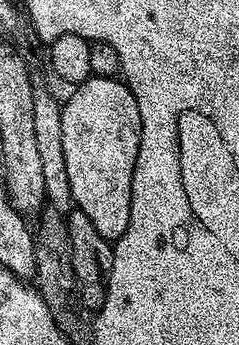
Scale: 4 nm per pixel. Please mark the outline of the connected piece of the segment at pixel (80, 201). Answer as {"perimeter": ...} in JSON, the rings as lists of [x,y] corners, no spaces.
{"perimeter":[[[90,76],[85,82],[72,87],[73,95],[64,99],[61,108],[61,119],[63,120],[63,157],[67,159],[67,180],[71,180],[71,196],[76,209],[83,212],[83,216],[91,219],[91,225],[97,229],[99,236],[116,240],[127,232],[127,222],[131,216],[131,180],[135,172],[135,160],[139,156],[139,140],[141,139],[141,117],[139,116],[139,104],[135,104],[135,96],[131,96],[129,87],[125,85],[120,77],[116,78],[94,78]]]}

